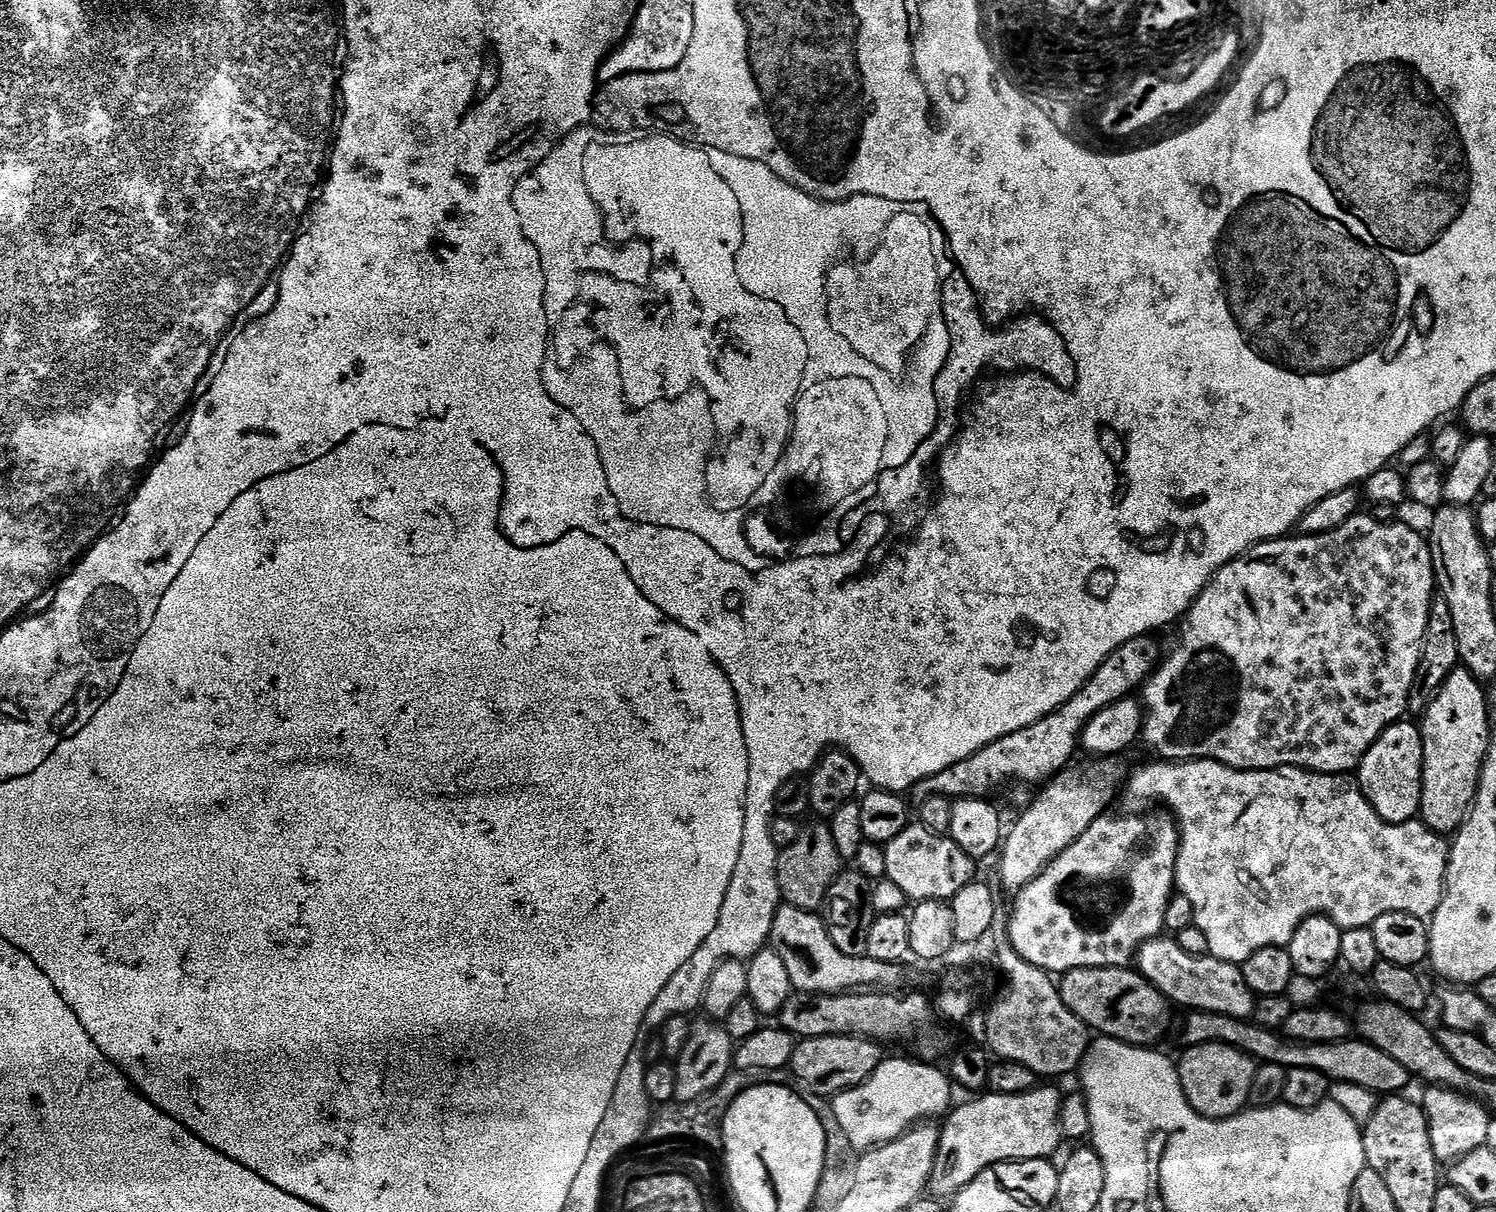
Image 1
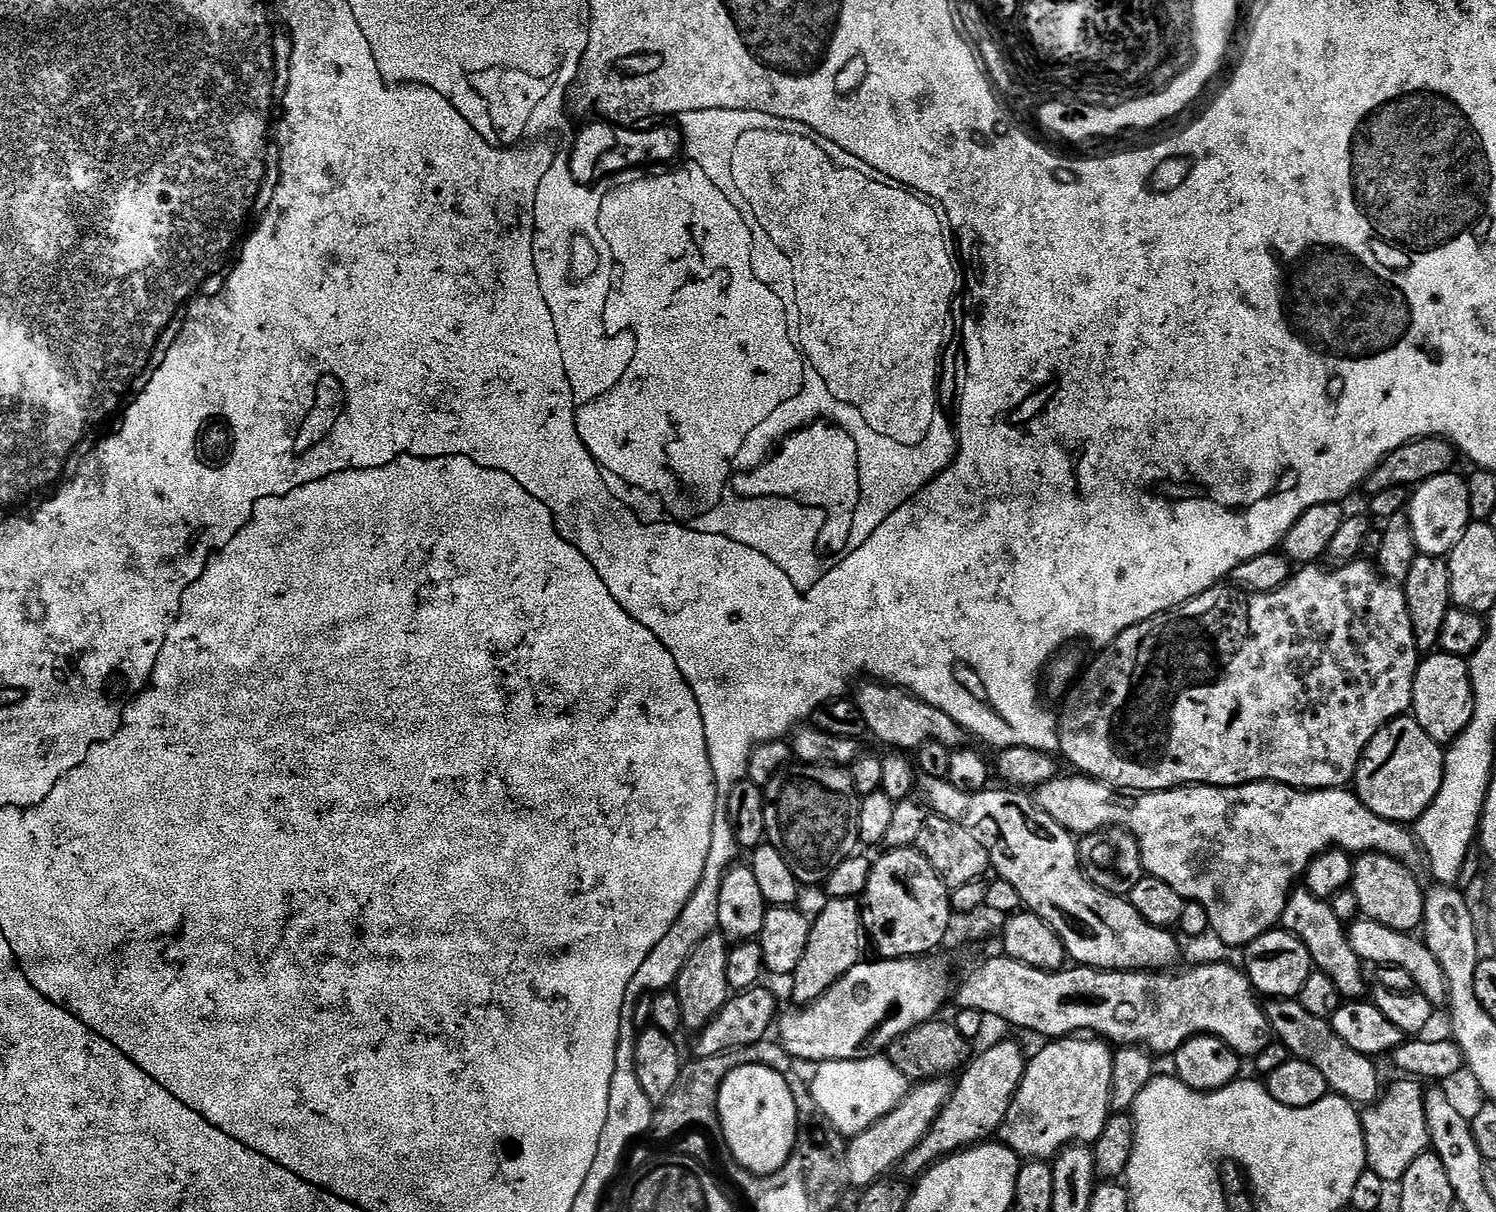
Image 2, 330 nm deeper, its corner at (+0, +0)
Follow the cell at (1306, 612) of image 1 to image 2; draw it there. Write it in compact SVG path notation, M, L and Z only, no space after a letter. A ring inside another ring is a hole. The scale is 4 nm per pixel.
M1357 558L1349 564L1320 567L1319 563L1297 567L1292 577L1272 592L1217 586L1118 634L1118 638L1095 653L1096 661L1088 669L1083 669L1082 675L1063 697L1065 700L1060 712L1058 708L1059 755L1064 755L1076 767L1073 769L1077 773L1091 776L1117 790L1129 788L1132 794L1167 792L1169 788L1181 786L1241 788L1243 784L1256 784L1260 780L1309 790L1351 785L1374 734L1411 709L1416 667L1420 665L1422 656L1416 651L1414 630L1410 626L1404 590L1399 583L1385 580L1375 563L1364 558Z

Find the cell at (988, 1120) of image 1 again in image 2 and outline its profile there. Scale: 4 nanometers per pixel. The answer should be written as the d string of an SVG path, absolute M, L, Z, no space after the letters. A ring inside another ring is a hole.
M1056 1038L1045 1044L1048 1045L1033 1060L1031 1057L1027 1061L1022 1082L1010 1102L1010 1110L1006 1110L998 1140L1021 1158L1051 1161L1069 1144L1079 1142L1091 1146L1098 1134L1102 1134L1102 1126L1106 1126L1112 1106L1113 1049L1100 1038Z

